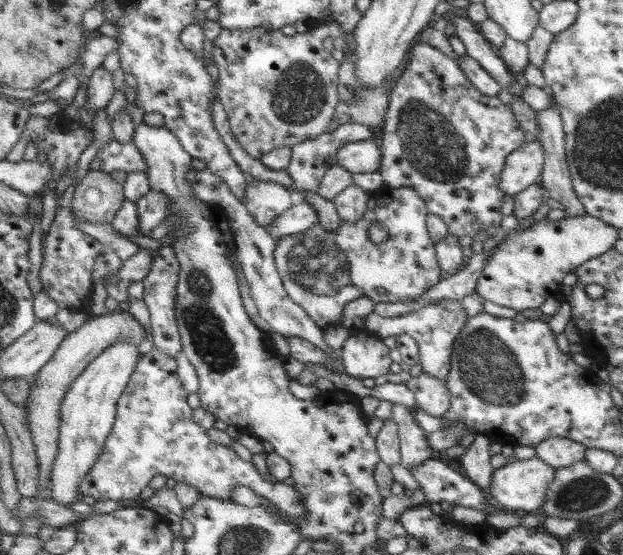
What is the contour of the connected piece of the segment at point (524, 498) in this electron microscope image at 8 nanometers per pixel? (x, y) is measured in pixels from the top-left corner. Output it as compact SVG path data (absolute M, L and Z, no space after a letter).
M511 458L511 462L507 462L505 466L501 466L493 472L491 486L485 488L485 492L505 512L523 510L529 514L529 512L539 512L539 508L545 504L547 490L553 480L555 480L555 468L545 464L541 458L529 458L529 460L513 460Z

